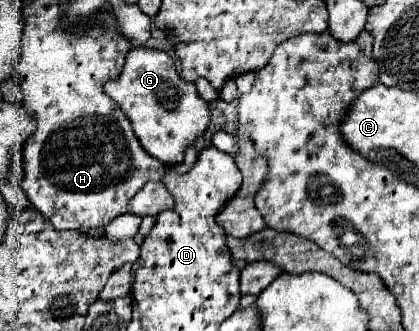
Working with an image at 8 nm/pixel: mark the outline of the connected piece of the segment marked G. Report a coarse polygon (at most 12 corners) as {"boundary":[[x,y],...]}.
{"boundary":[[132,45],[104,91],[142,147],[182,163],[210,121],[174,59]]}

